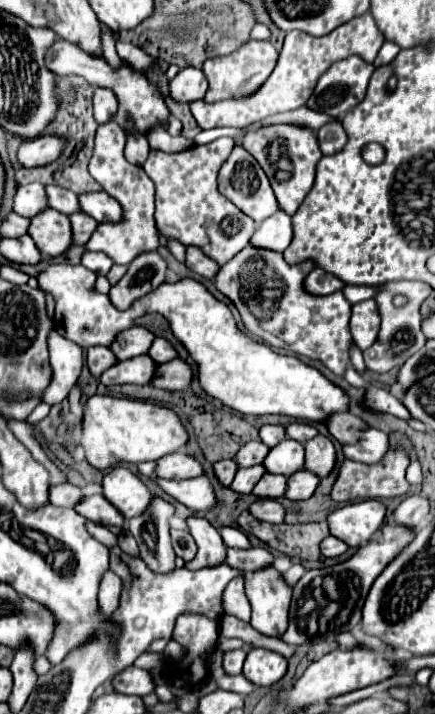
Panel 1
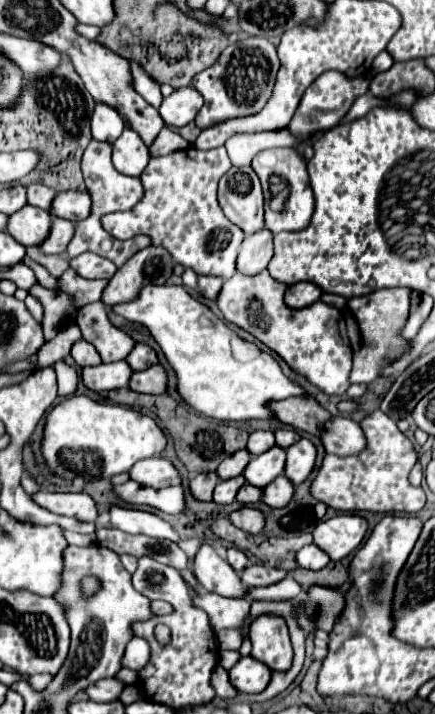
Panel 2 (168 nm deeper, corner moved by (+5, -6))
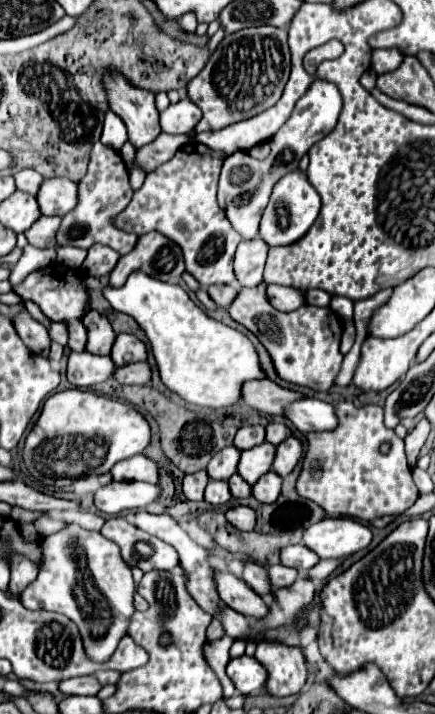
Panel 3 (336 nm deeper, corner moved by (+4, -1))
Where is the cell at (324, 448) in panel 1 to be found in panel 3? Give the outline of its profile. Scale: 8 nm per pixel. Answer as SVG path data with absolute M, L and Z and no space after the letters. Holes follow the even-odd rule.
M294 436L286 438L284 442L280 442L276 446L276 458L274 458L274 466L272 466L274 472L282 478L288 476L294 470L294 466L298 464L300 456L302 456L302 444Z

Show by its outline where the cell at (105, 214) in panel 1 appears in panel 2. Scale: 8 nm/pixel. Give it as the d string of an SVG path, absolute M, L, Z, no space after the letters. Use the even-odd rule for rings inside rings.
M65 191L59 193L53 201L53 213L55 217L65 217L73 223L87 219L91 209L91 199L87 193L79 193L79 191Z

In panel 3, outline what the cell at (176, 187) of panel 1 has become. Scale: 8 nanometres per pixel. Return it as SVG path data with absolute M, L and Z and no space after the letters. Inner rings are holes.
M188 142L170 162L146 176L144 186L134 192L132 202L114 220L114 224L124 232L142 236L150 230L158 230L160 234L172 238L184 252L186 270L202 286L236 282L232 260L242 238L230 226L224 210L216 202L218 176L224 158L224 152L210 150L200 142Z

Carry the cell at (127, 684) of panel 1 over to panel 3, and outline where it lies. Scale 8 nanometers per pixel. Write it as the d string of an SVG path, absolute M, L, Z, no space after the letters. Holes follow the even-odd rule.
M94 676L68 678L58 684L58 690L68 696L96 696L96 692L100 690L100 682Z

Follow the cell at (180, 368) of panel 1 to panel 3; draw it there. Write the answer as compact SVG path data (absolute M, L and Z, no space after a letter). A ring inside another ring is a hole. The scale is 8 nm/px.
M134 362L128 366L120 366L114 370L114 378L122 384L148 384L150 366L148 366L148 362Z

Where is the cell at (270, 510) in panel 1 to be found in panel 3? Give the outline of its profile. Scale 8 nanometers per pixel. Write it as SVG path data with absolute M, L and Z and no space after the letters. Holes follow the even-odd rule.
M236 506L236 508L230 508L226 512L226 520L236 526L238 530L254 530L256 526L256 514L252 508L248 506Z

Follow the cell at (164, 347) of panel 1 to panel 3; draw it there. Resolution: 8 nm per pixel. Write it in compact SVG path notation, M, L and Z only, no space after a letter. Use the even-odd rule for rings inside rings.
M118 334L110 352L116 366L126 366L130 362L146 360L146 346L134 334Z

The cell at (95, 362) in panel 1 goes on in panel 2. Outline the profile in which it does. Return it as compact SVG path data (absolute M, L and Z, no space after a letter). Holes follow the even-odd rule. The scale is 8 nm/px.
M77 341L71 349L71 357L75 359L75 363L79 367L91 367L91 365L101 363L101 357L97 355L97 349L87 341Z

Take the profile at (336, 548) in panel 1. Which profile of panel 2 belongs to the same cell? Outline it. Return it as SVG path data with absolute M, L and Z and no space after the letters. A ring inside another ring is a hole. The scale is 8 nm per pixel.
M305 545L299 553L297 553L297 563L299 567L305 569L323 569L329 563L329 555L325 555L325 551L321 551L317 545Z

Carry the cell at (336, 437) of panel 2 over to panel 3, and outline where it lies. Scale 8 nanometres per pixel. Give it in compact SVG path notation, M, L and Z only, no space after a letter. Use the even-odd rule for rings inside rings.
M302 398L290 402L286 406L286 418L304 434L336 428L336 416L332 404L314 398Z

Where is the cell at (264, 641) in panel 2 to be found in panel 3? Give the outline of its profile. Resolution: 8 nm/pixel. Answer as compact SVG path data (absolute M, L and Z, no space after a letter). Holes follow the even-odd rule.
M260 642L254 658L266 668L266 694L284 698L302 690L308 678L308 668L298 648L288 648L284 644L274 642Z

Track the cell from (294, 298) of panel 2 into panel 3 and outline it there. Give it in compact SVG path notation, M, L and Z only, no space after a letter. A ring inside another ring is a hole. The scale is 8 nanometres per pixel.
M276 284L266 286L266 298L280 312L292 312L304 304L302 290L288 288L288 286L276 286Z

